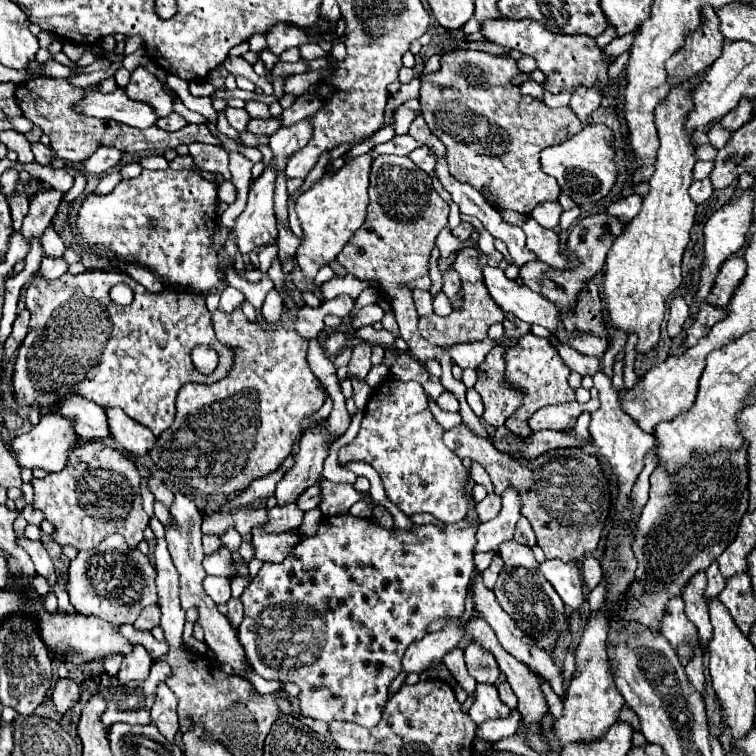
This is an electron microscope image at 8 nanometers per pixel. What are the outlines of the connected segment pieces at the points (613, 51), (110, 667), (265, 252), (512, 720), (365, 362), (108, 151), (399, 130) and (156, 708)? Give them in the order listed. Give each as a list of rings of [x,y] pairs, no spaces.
[[[635,33],[613,39],[613,41],[605,47],[605,57],[611,59],[611,57],[619,57],[621,53],[625,53],[625,51],[631,47],[631,43],[633,43],[633,35],[635,35]]]
[[[111,653],[111,655],[107,655],[105,657],[105,669],[107,669],[107,673],[109,675],[117,675],[117,671],[119,671],[119,665],[121,665],[121,659],[123,659],[123,655],[121,653]]]
[[[267,245],[267,247],[263,247],[263,249],[259,251],[259,269],[265,273],[265,271],[271,267],[271,263],[273,263],[275,257],[277,257],[277,245]]]
[[[511,711],[511,715],[505,719],[493,719],[489,723],[479,725],[475,737],[481,741],[487,741],[487,743],[497,743],[499,739],[505,739],[517,731],[519,719],[521,719],[521,715],[517,711]]]
[[[359,343],[353,347],[351,353],[351,361],[347,365],[349,371],[349,379],[359,379],[363,381],[365,375],[371,369],[371,345],[369,343]]]
[[[99,147],[89,159],[81,163],[85,175],[105,175],[121,161],[121,151],[111,147]]]
[[[401,105],[401,107],[397,109],[397,113],[395,113],[395,133],[397,133],[397,135],[407,133],[409,123],[413,121],[413,117],[415,117],[415,111],[411,111],[411,109],[407,109],[407,107]]]
[[[161,681],[157,685],[157,695],[155,695],[155,703],[151,707],[151,719],[155,723],[155,727],[167,737],[169,743],[175,743],[175,733],[179,731],[177,725],[177,697],[173,695],[173,691]]]

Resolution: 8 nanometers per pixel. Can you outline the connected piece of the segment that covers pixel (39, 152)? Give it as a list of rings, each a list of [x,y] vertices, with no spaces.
[[[33,143],[31,149],[33,149],[35,161],[37,161],[39,165],[51,165],[51,161],[53,161],[53,153],[51,153],[49,147],[45,147],[43,143]]]

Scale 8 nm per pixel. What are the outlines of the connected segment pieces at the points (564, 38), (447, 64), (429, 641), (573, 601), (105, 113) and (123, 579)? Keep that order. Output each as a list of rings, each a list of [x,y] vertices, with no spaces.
[[[489,19],[489,23],[481,25],[481,35],[493,43],[505,45],[509,49],[519,49],[525,55],[535,57],[537,67],[547,75],[545,87],[551,93],[559,93],[561,89],[571,91],[575,85],[591,87],[595,81],[601,81],[601,85],[607,85],[607,65],[609,61],[603,59],[601,49],[597,47],[593,37],[587,35],[563,35],[563,33],[551,33],[545,29],[545,25],[533,21],[533,19]]]
[[[449,49],[441,55],[441,67],[421,81],[421,115],[429,123],[431,131],[447,147],[447,161],[451,175],[473,185],[477,191],[489,189],[497,197],[497,205],[505,209],[529,215],[541,201],[557,201],[561,189],[553,177],[541,171],[539,151],[565,141],[567,137],[579,133],[583,123],[571,111],[571,107],[551,109],[543,101],[529,95],[521,95],[521,87],[513,85],[513,77],[519,75],[515,59],[507,55],[493,55],[473,49]]]
[[[451,619],[439,633],[427,633],[417,643],[411,643],[403,655],[401,671],[405,675],[423,673],[433,661],[443,659],[443,655],[449,653],[453,647],[457,647],[461,641],[465,625],[457,623],[459,623],[457,619]]]
[[[545,559],[539,563],[539,571],[559,593],[563,603],[577,609],[583,603],[583,581],[575,563],[561,563],[561,559]]]
[[[123,89],[107,95],[101,91],[89,91],[75,109],[91,117],[113,119],[137,129],[147,129],[157,121],[157,115],[153,115],[153,107],[149,107],[149,103],[137,103],[129,99]]]
[[[111,535],[89,551],[79,551],[79,555],[69,565],[67,593],[71,605],[81,615],[95,615],[113,625],[133,623],[147,605],[157,603],[155,587],[155,565],[139,549],[127,549],[119,535]]]

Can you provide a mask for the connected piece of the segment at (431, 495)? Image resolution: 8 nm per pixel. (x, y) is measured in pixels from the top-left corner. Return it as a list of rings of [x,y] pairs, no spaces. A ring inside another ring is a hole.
[[[395,375],[391,379],[385,379],[379,387],[373,389],[371,399],[365,407],[365,417],[361,421],[361,429],[357,437],[339,449],[339,463],[349,461],[365,461],[373,465],[373,469],[379,473],[385,493],[389,501],[393,501],[405,515],[415,513],[431,513],[443,523],[457,523],[467,513],[467,499],[463,493],[463,483],[467,477],[467,469],[463,467],[461,459],[449,451],[449,447],[443,445],[443,427],[435,421],[431,409],[429,409],[429,397],[423,391],[423,387],[415,381],[401,381]]]

